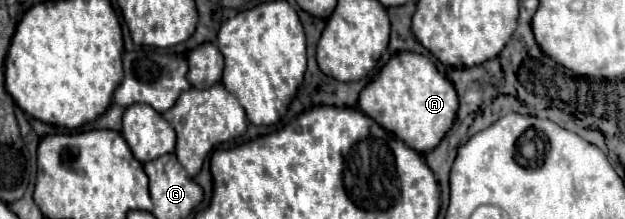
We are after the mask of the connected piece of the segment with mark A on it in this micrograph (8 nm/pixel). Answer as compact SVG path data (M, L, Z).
M400 51L382 67L378 77L362 89L358 109L396 133L408 147L414 147L418 153L428 153L452 127L458 111L458 95L454 85L428 57Z

